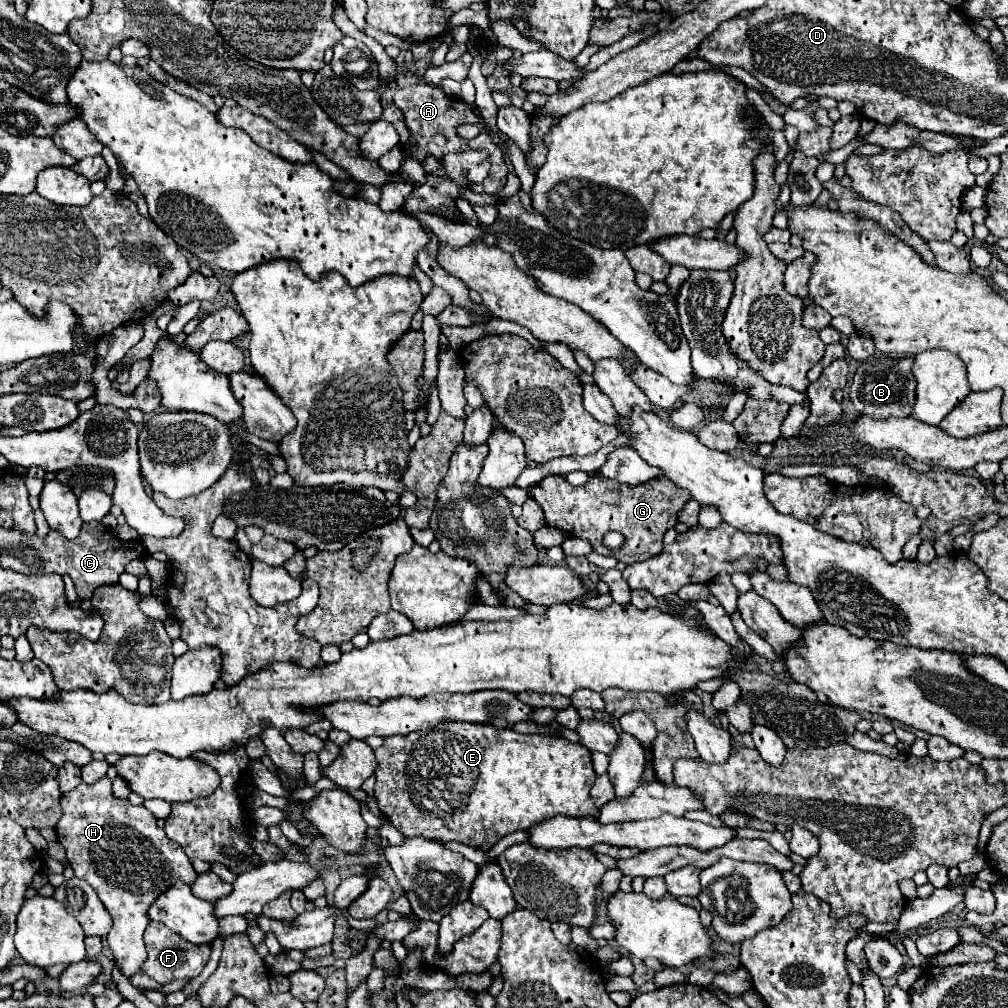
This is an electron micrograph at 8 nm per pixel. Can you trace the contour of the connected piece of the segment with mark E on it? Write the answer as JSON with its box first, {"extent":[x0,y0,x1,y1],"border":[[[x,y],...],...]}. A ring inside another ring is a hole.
{"extent":[374,722,600,850],"border":[[[444,722],[432,730],[422,730],[422,732],[412,732],[406,736],[388,736],[384,738],[384,744],[374,750],[376,756],[376,786],[374,786],[374,796],[380,804],[382,814],[392,822],[394,828],[398,828],[402,834],[406,834],[408,838],[412,836],[422,836],[428,840],[456,840],[480,850],[488,850],[490,846],[494,846],[500,838],[504,838],[506,834],[518,832],[518,830],[526,830],[532,822],[540,822],[544,818],[552,818],[552,816],[576,816],[576,818],[596,818],[600,812],[594,808],[594,802],[590,798],[590,786],[596,780],[592,762],[590,762],[590,752],[582,746],[582,744],[574,744],[566,738],[556,738],[556,736],[540,736],[540,734],[518,734],[514,730],[496,730],[494,726],[480,726],[480,724],[468,724],[468,722]]]}

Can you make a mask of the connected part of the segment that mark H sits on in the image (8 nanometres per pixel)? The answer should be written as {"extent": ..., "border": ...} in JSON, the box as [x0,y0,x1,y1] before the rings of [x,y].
{"extent":[56,776,198,978],"border":[[[106,776],[102,780],[98,780],[96,784],[76,786],[76,790],[62,796],[60,804],[62,804],[62,818],[56,826],[58,842],[66,848],[66,858],[70,862],[70,866],[74,868],[76,878],[86,880],[96,890],[98,898],[110,912],[114,926],[108,932],[106,940],[114,954],[116,966],[122,970],[124,976],[130,978],[132,974],[142,972],[142,966],[148,956],[144,942],[142,942],[142,934],[144,934],[146,926],[150,924],[148,908],[160,894],[168,892],[170,886],[174,886],[176,882],[192,884],[198,878],[198,874],[196,874],[194,866],[190,864],[190,860],[186,858],[184,850],[180,850],[180,846],[172,844],[166,838],[164,830],[158,828],[152,812],[148,812],[144,806],[132,806],[128,800],[114,798],[112,782]]]}

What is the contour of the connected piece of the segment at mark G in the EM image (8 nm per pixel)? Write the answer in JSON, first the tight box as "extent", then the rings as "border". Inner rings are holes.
{"extent":[532,476,690,564],"border":[[[552,476],[532,486],[532,498],[544,510],[544,520],[550,528],[558,528],[568,536],[588,540],[602,556],[612,556],[624,564],[634,564],[662,552],[662,536],[676,524],[676,514],[682,510],[684,502],[688,502],[690,494],[678,486],[672,486],[668,478],[646,482],[644,486],[620,486],[620,482],[608,482],[606,478],[594,476],[592,482],[576,488],[564,478]],[[610,530],[624,534],[626,542],[620,550],[608,550],[602,544],[604,534]]]}

